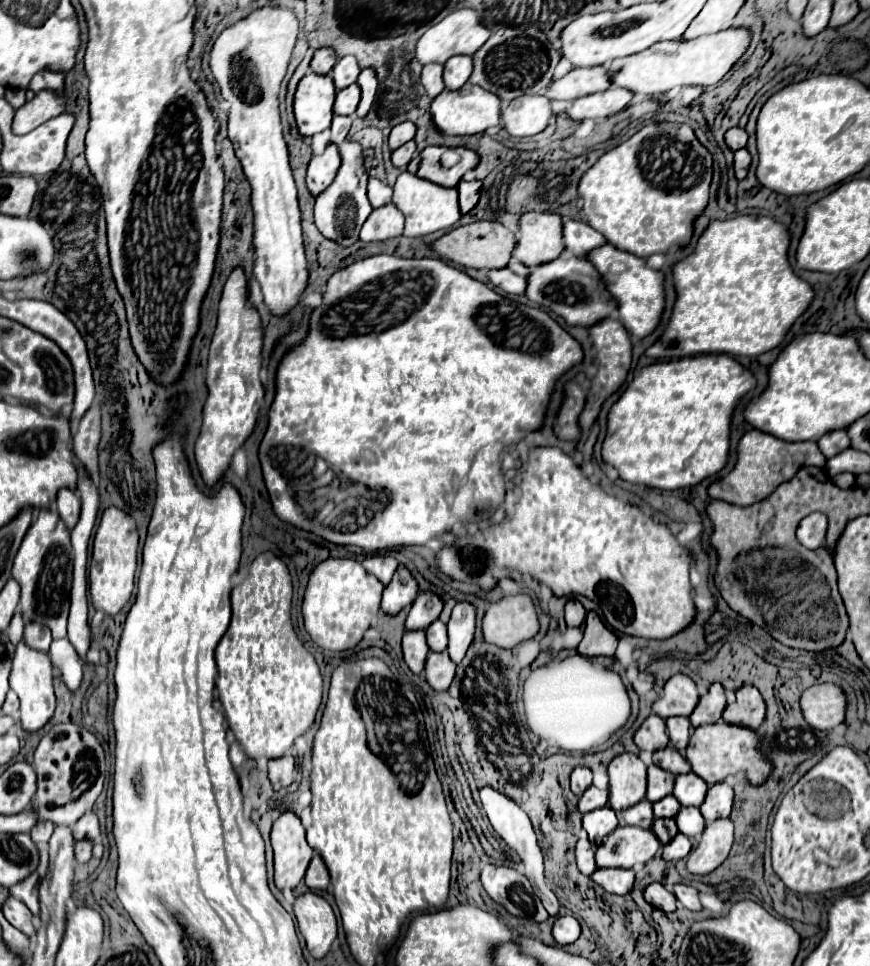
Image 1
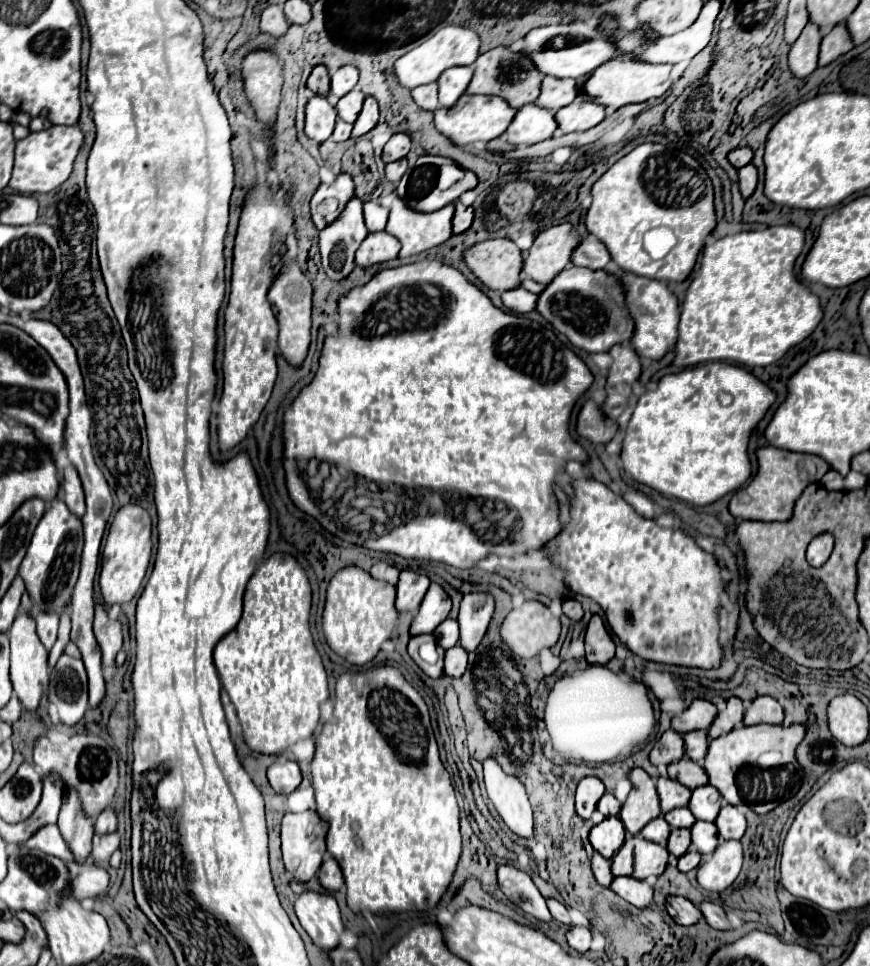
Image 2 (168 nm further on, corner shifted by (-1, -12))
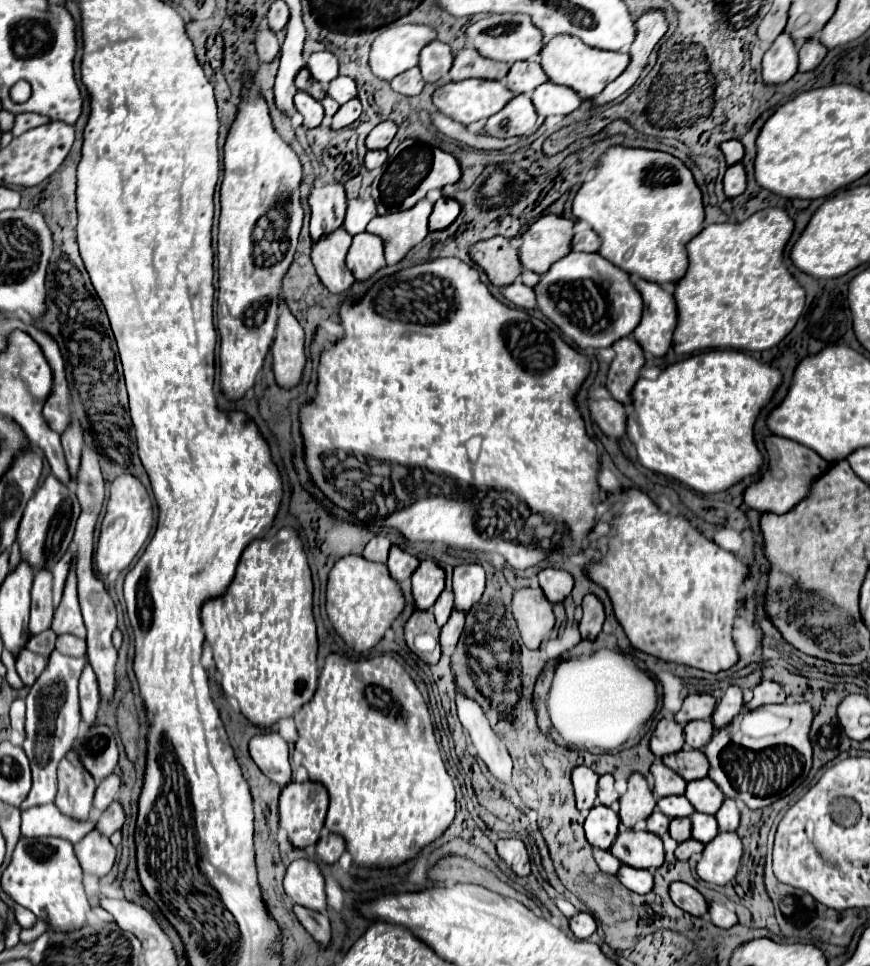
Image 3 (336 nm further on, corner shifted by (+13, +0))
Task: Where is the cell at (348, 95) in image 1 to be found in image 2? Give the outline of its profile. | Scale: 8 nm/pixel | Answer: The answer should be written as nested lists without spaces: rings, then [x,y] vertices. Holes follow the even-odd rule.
[[[352,91],[352,93],[344,95],[336,105],[338,117],[344,119],[346,123],[354,123],[362,109],[362,101],[364,101],[364,93],[360,93],[360,91]]]

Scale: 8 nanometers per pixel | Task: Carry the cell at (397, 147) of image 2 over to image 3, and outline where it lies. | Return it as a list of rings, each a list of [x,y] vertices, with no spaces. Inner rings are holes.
[[[384,121],[368,133],[366,147],[368,149],[386,149],[390,145],[390,141],[394,139],[394,135],[396,135],[396,123],[394,121]]]

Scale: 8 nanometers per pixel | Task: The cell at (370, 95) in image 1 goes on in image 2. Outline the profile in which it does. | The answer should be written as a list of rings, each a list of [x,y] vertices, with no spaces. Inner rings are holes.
[[[366,97],[364,99],[364,107],[354,123],[354,131],[352,131],[352,137],[362,137],[366,135],[368,131],[372,131],[378,123],[378,101],[374,97]]]

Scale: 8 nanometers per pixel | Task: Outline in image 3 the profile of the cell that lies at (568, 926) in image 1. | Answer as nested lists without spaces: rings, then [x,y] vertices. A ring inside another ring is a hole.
[[[576,913],[570,919],[570,929],[578,939],[588,939],[596,931],[596,919],[590,913]]]

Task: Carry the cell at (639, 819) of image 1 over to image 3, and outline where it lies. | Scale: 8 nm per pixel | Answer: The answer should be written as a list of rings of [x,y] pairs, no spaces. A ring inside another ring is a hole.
[[[654,811],[654,813],[648,817],[646,825],[648,825],[648,831],[650,831],[650,833],[656,833],[658,837],[662,837],[662,835],[666,835],[666,833],[668,833],[670,819],[668,819],[668,817],[664,817],[664,813]]]

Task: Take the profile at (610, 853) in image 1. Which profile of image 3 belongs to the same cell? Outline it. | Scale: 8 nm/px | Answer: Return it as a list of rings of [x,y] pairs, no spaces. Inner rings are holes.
[[[628,829],[612,845],[612,855],[636,869],[658,869],[664,863],[662,839],[650,831]]]

